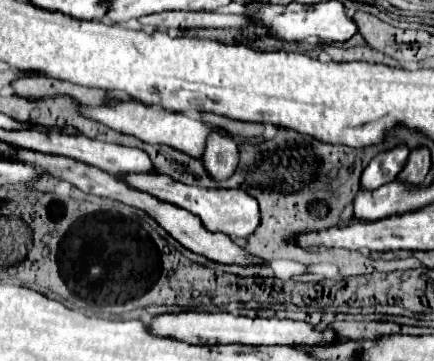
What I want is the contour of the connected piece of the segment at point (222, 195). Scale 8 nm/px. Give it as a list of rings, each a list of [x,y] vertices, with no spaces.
[[[125,174],[119,176],[121,180],[125,180],[129,186],[143,190],[147,194],[157,196],[159,200],[171,202],[179,208],[189,210],[191,214],[199,216],[203,226],[207,226],[207,230],[211,232],[221,232],[227,234],[229,238],[247,238],[255,232],[255,228],[261,222],[261,212],[259,212],[259,202],[249,196],[243,190],[223,190],[223,188],[201,188],[201,186],[187,186],[183,182],[177,182],[165,174]]]

